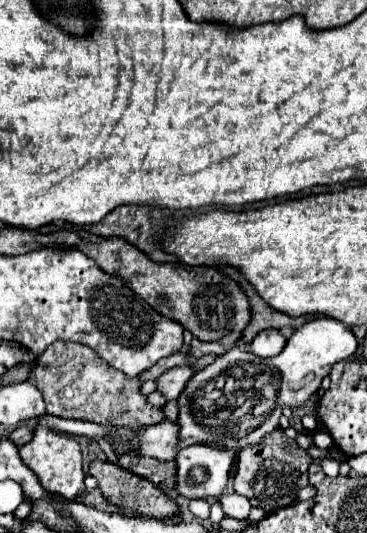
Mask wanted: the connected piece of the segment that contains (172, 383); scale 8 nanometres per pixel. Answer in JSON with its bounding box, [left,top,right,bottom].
[156,366,192,402]

